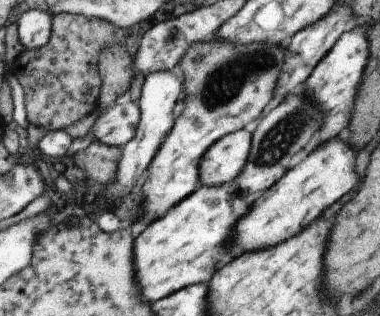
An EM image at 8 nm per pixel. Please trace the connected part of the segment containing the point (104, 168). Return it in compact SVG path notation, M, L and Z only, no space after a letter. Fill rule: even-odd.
M92 142L86 149L73 155L73 165L87 173L89 181L95 185L114 182L123 149Z

